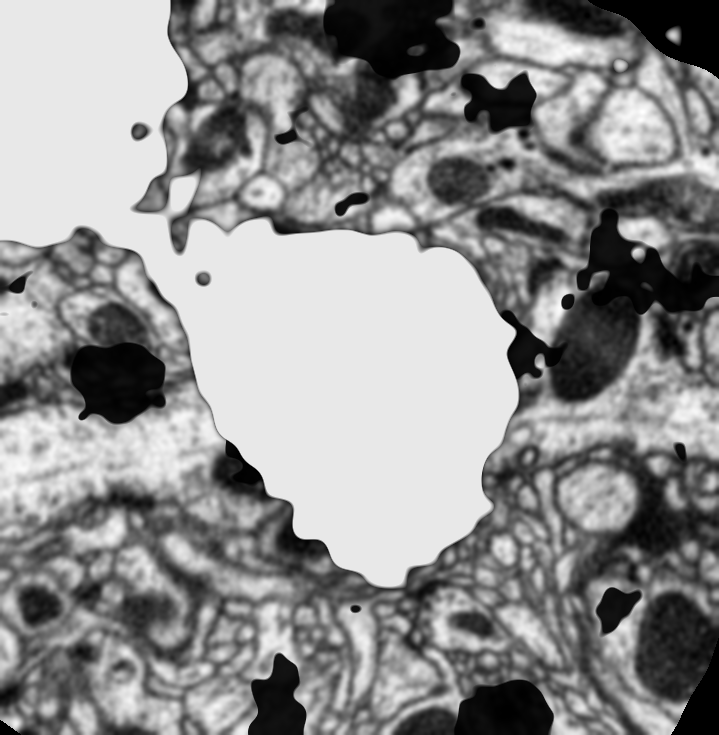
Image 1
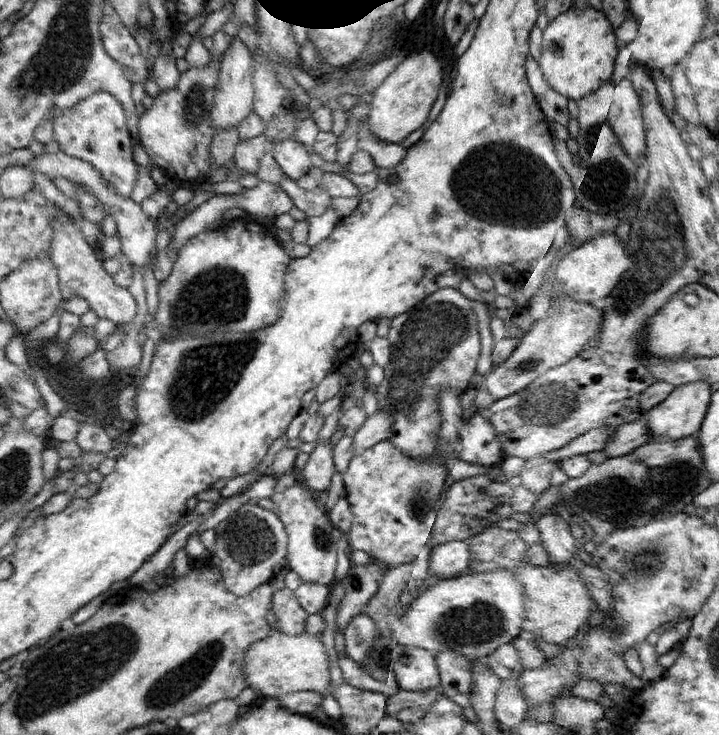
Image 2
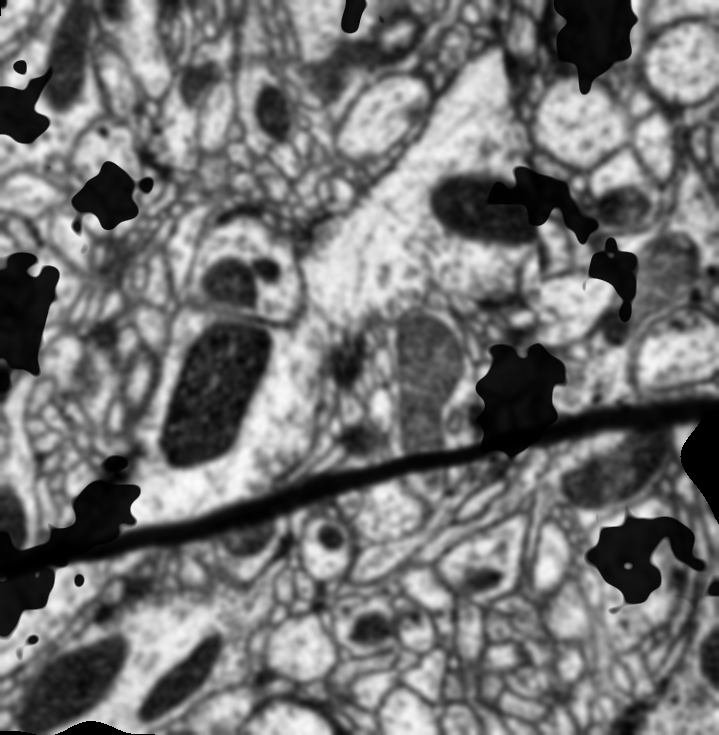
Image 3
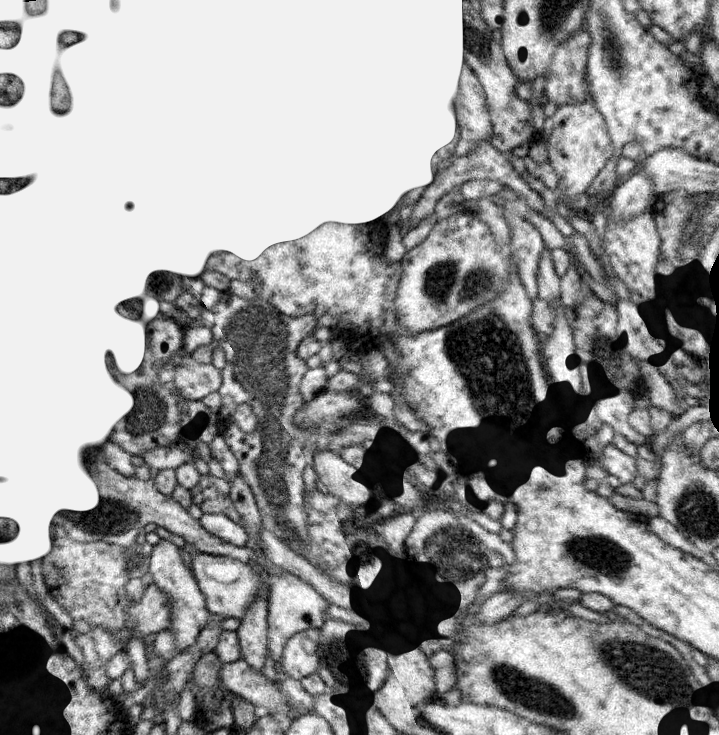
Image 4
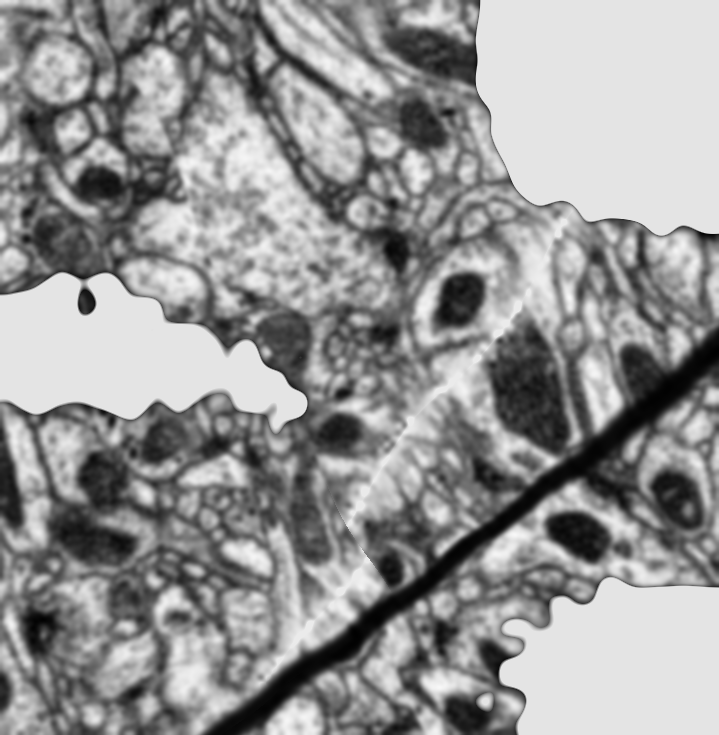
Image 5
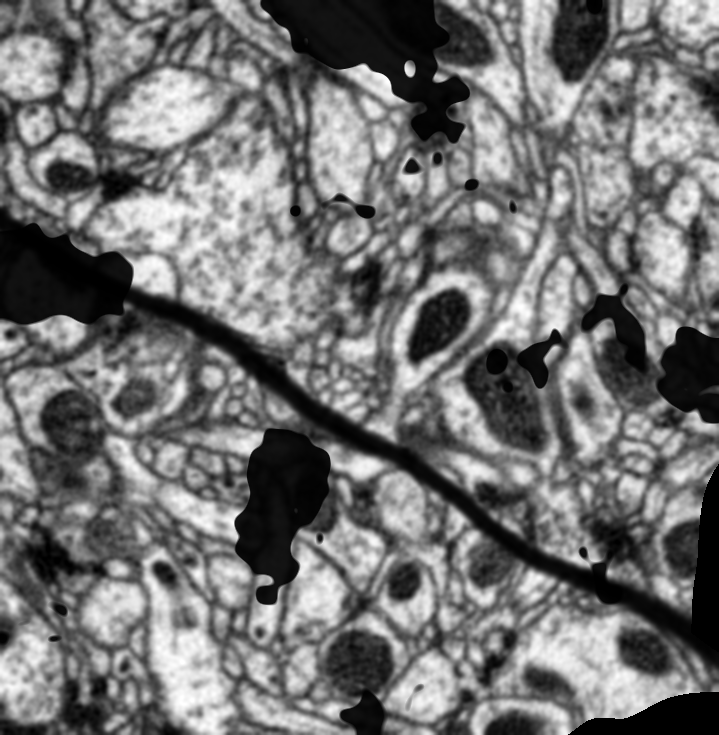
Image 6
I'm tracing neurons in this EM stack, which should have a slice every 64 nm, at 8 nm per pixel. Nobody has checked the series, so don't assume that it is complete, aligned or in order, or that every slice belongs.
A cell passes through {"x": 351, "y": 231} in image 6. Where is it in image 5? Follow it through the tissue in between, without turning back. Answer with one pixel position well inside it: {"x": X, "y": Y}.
{"x": 366, "y": 212}

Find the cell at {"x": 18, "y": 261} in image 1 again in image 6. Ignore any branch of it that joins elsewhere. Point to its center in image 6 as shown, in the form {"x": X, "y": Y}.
{"x": 428, "y": 691}

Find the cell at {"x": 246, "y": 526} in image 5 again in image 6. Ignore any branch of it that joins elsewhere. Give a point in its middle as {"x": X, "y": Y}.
{"x": 238, "y": 489}

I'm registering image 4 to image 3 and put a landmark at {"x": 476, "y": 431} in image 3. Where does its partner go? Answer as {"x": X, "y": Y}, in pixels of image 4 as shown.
{"x": 227, "y": 426}

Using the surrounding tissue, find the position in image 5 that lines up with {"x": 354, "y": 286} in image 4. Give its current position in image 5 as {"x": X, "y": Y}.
{"x": 378, "y": 289}

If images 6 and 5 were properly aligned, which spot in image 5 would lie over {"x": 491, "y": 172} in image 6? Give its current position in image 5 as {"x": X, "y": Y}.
{"x": 498, "y": 174}

